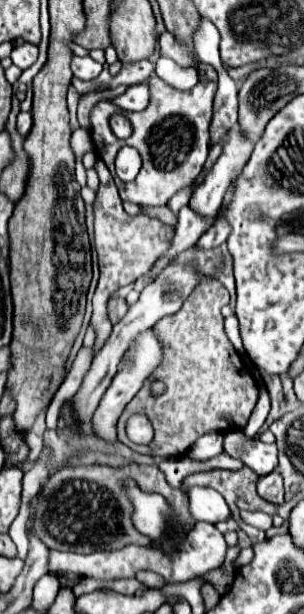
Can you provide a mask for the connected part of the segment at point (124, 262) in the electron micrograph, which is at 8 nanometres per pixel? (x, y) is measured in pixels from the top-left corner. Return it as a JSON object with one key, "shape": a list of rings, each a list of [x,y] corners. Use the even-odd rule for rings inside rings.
{"shape":[[[102,159],[96,161],[94,165],[98,177],[100,177],[100,189],[96,193],[96,203],[94,203],[94,241],[96,241],[96,251],[98,251],[98,263],[100,263],[100,281],[94,293],[94,313],[92,313],[92,325],[96,329],[96,343],[94,343],[94,353],[104,345],[104,339],[108,339],[112,331],[112,323],[108,319],[108,313],[104,313],[104,307],[110,299],[110,295],[128,285],[134,283],[138,277],[146,275],[152,267],[152,263],[164,255],[164,247],[168,247],[168,239],[172,239],[174,227],[160,223],[158,219],[152,219],[144,213],[132,217],[124,211],[118,187],[114,185],[114,179],[104,165]]]}

